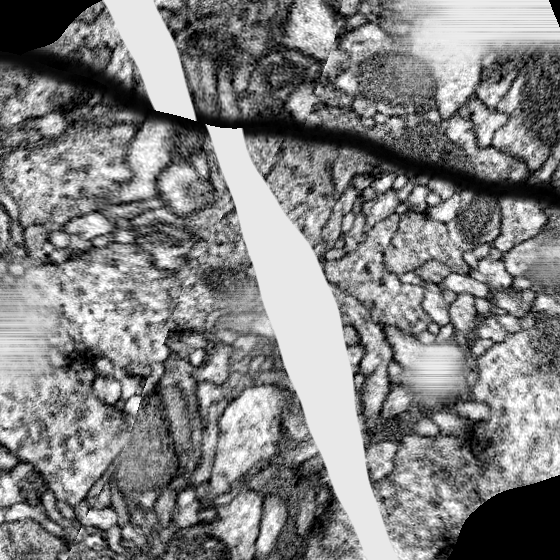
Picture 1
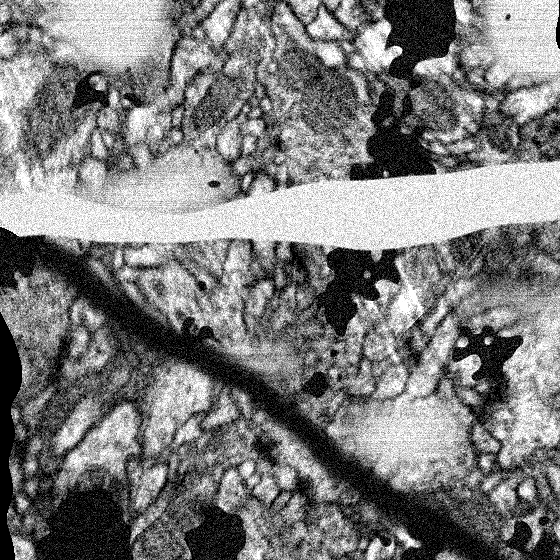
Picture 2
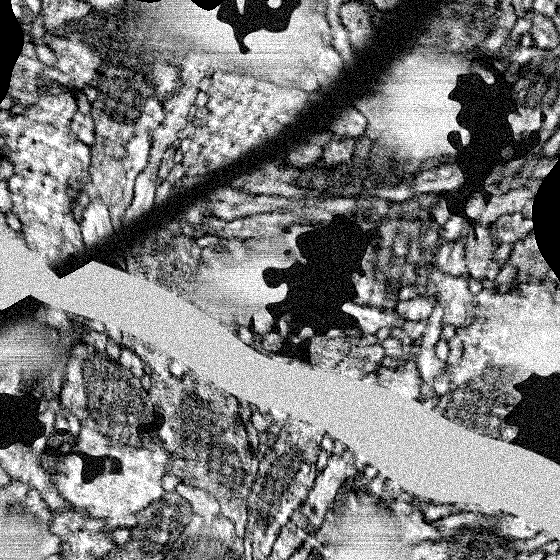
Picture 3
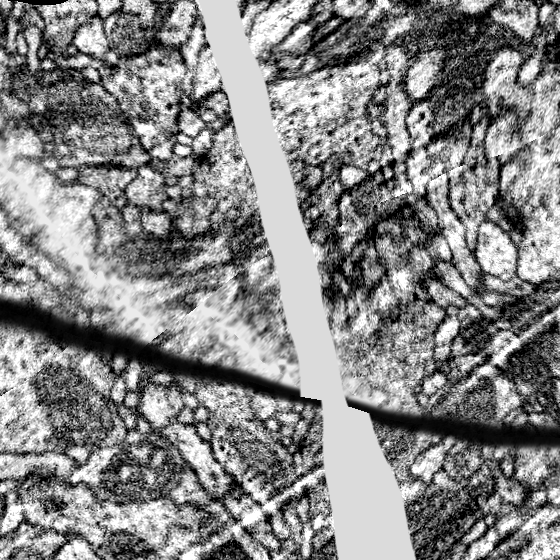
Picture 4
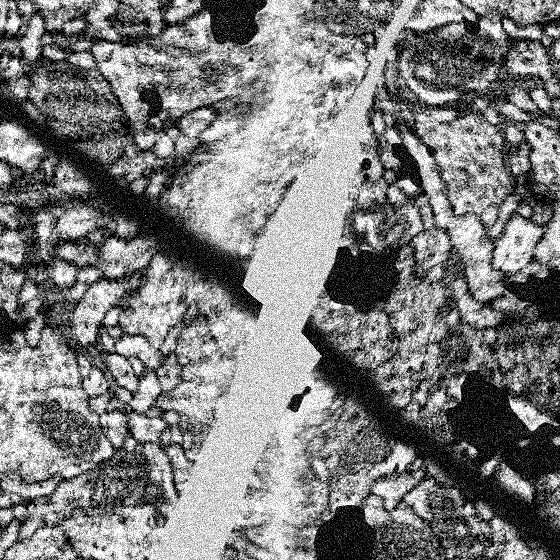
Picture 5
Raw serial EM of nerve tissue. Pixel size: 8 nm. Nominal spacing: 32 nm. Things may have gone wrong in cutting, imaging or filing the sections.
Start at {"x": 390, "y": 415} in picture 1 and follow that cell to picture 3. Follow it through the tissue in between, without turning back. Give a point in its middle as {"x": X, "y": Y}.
{"x": 450, "y": 261}

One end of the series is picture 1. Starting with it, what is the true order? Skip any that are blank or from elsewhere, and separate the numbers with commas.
1, 5, 2, 4, 3

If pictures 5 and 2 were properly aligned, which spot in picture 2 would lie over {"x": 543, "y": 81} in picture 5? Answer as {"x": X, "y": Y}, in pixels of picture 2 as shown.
{"x": 535, "y": 503}

